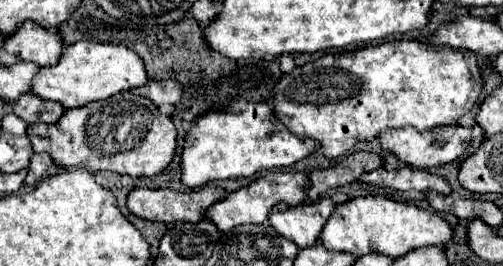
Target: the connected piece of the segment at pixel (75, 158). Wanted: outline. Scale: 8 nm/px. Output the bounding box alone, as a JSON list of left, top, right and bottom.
[28,92,176,178]

